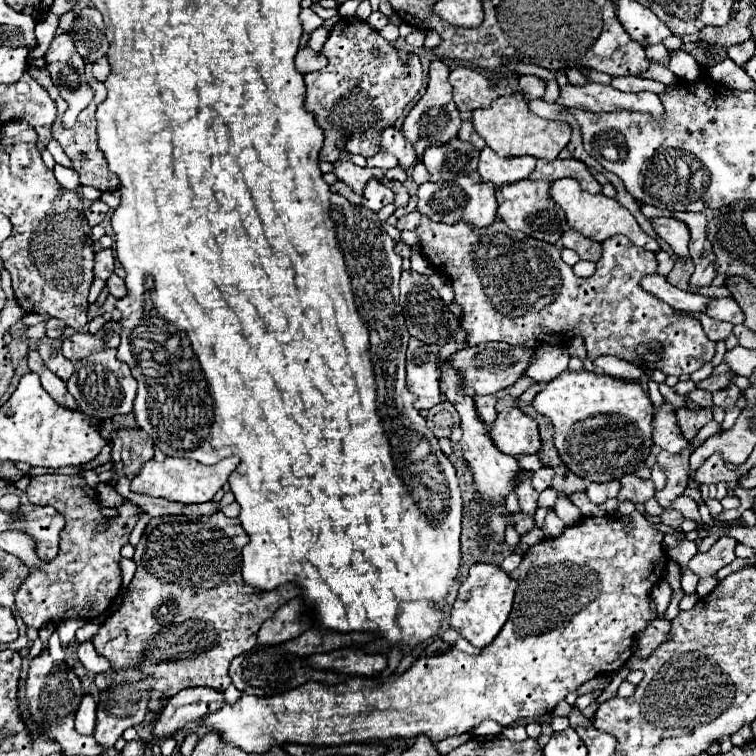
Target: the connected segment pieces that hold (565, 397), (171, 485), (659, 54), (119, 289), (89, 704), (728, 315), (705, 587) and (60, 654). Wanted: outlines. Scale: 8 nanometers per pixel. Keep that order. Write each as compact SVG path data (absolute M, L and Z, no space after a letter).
M586 369L564 371L562 375L546 383L546 387L534 397L532 405L538 413L546 415L554 423L554 445L560 453L560 459L582 479L596 483L622 479L624 475L640 469L650 455L654 405L638 381L614 379L610 375L598 375Z
M168 457L162 463L152 459L132 479L132 491L150 495L150 497L162 497L168 501L178 501L178 503L206 503L206 501L212 501L216 491L228 483L228 477L238 467L238 463L240 463L238 457L222 459L216 465L202 465L192 459L170 459Z
M662 43L652 45L652 47L646 47L646 55L648 55L648 59L654 59L660 65L666 65L668 63L668 49Z
M112 273L108 277L108 289L110 289L110 295L114 295L116 299L122 299L126 295L126 285L124 285L124 279L120 279L116 273Z
M84 695L76 711L76 731L82 735L92 735L96 725L96 701L92 695Z
M722 297L722 299L712 299L710 309L706 309L706 315L718 321L730 321L734 325L744 323L744 313L740 305L732 297Z
M716 575L702 577L702 579L698 581L698 591L696 591L696 593L698 593L700 597L704 597L704 595L706 595L706 593L710 593L716 585L718 585L718 577L716 577Z
M54 631L49 639L49 653L54 661L64 661L65 653L60 645L60 639L57 631Z

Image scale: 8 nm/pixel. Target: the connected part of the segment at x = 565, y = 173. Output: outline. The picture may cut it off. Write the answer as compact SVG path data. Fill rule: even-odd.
M538 159L538 165L536 165L536 169L530 177L550 181L550 183L556 181L556 179L562 179L562 177L572 177L580 183L582 189L586 189L590 193L600 193L602 191L600 183L590 175L588 167L578 159L554 159L554 161Z

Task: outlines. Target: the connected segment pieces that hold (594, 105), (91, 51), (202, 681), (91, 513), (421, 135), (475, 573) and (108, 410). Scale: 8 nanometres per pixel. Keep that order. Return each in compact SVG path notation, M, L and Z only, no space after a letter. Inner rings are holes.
M588 81L582 87L566 83L564 87L560 87L560 97L556 103L568 109L588 109L594 113L634 109L650 113L652 117L660 117L664 111L656 93L624 93L614 89L612 85L600 85L594 81Z
M82 7L76 13L76 19L68 29L68 35L86 63L96 63L108 53L106 25L102 21L100 11L96 11L94 7Z
M222 511L216 515L186 517L166 515L154 517L144 529L140 543L136 545L134 563L136 575L128 587L120 609L116 609L92 637L92 643L100 655L104 655L112 667L128 667L142 663L146 673L158 675L150 711L160 713L166 701L184 687L210 687L226 691L232 683L228 675L230 661L256 645L260 625L272 617L274 611L286 601L300 595L298 585L282 585L270 593L246 585L242 579L242 547L248 543L248 535L238 519L228 519Z
M38 475L32 477L28 499L34 505L50 505L66 519L66 527L60 533L60 553L48 563L32 567L30 577L16 593L16 609L28 627L40 629L48 621L62 621L70 617L94 619L100 617L116 599L120 591L120 549L128 543L128 537L138 521L138 507L125 501L117 507L118 517L104 519L100 515L100 503L96 491L88 483L74 475ZM107 523L106 531L98 533L94 527Z
M434 59L430 63L428 89L422 95L422 99L412 107L412 111L408 113L404 127L402 127L406 139L410 139L412 143L428 141L428 145L442 145L458 135L462 119L460 119L460 111L456 109L456 105L452 101L452 85L448 83L448 73L450 73L450 67L442 59Z
M484 563L472 565L470 573L468 573L466 581L460 585L458 597L452 605L450 625L474 647L482 649L482 647L490 645L510 615L516 587L518 587L518 583L514 579L510 579L498 565L484 565Z
M116 349L94 351L94 353L90 353L90 357L76 361L74 373L68 379L66 389L76 399L80 411L98 421L104 421L114 415L130 413L134 397L136 397L136 381L130 375L130 367L116 359Z

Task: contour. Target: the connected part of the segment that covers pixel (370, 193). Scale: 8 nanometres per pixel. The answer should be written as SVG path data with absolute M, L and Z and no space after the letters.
M372 179L366 189L364 189L364 199L362 199L362 205L372 209L372 211L380 211L384 205L388 203L394 203L394 193L392 189L388 189L386 185L382 185L380 181Z

